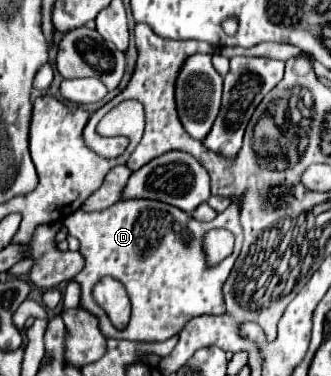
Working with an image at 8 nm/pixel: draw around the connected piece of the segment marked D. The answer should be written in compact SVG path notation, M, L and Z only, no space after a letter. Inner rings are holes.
M144 198L120 200L106 210L78 210L64 220L72 236L80 240L80 254L86 260L84 270L74 278L80 282L80 304L100 318L100 328L106 338L162 342L180 334L186 322L204 314L222 314L222 286L241 251L244 234L240 226L240 208L232 202L214 222L198 222L184 210ZM210 228L226 228L234 232L234 250L216 266L204 262L202 236ZM112 276L126 286L132 302L132 316L124 330L114 328L108 314L92 298L92 290L100 278Z

